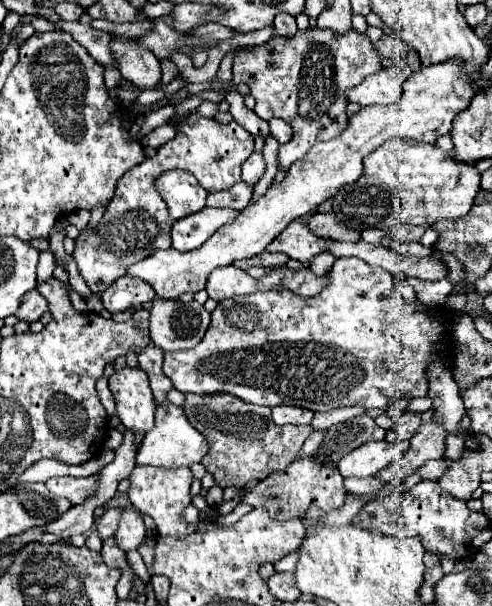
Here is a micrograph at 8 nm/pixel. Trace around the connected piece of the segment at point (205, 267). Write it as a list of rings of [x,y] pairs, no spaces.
[[[442,62],[416,70],[406,82],[400,102],[392,106],[366,106],[348,118],[344,132],[328,142],[318,142],[302,160],[294,162],[282,182],[272,184],[264,196],[256,198],[238,212],[238,216],[220,226],[198,250],[178,252],[174,248],[158,250],[152,256],[136,262],[128,268],[128,276],[138,276],[148,282],[158,298],[178,298],[184,292],[198,292],[206,286],[206,280],[214,268],[228,266],[234,260],[252,258],[266,250],[266,246],[292,222],[304,214],[314,212],[324,200],[332,198],[336,190],[356,182],[362,174],[364,158],[388,140],[402,138],[412,142],[436,144],[444,134],[450,134],[452,122],[458,112],[468,108],[474,88],[462,78],[462,62]]]

